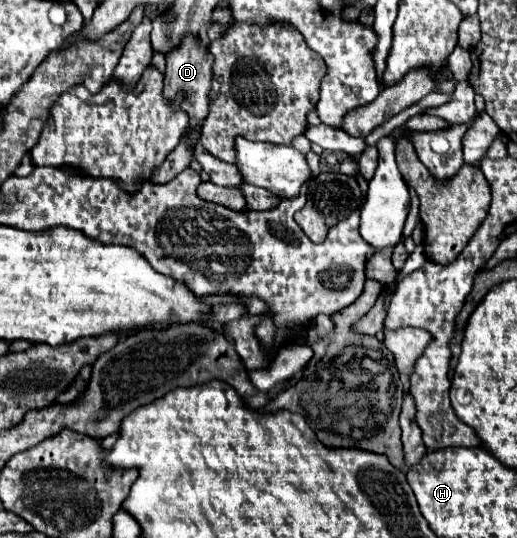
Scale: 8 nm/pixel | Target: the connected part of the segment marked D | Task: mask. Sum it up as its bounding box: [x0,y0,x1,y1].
[163,35,213,129]

